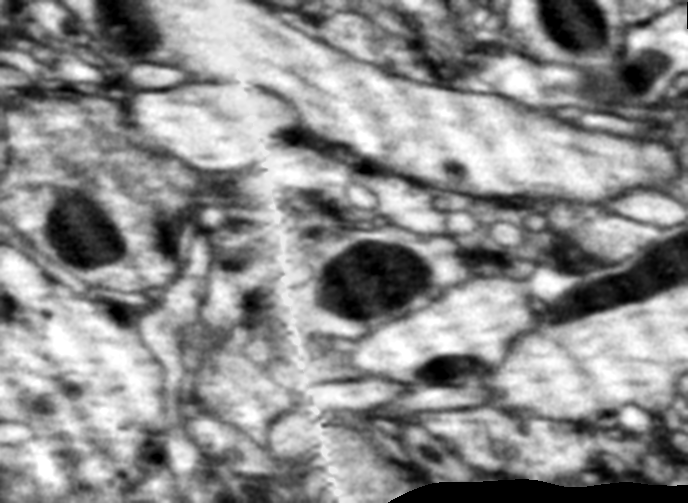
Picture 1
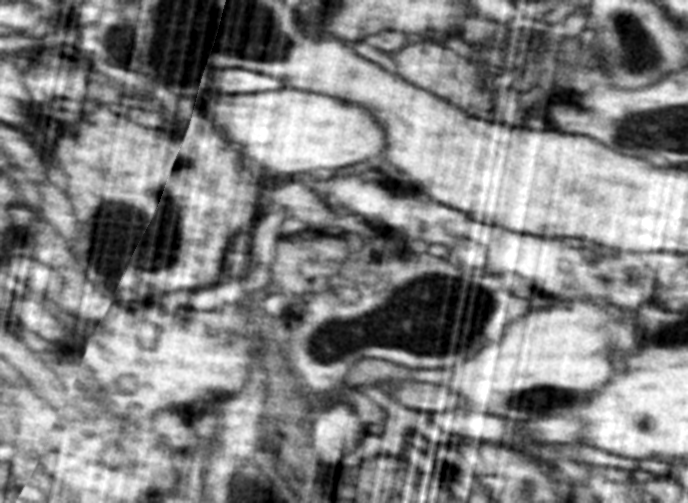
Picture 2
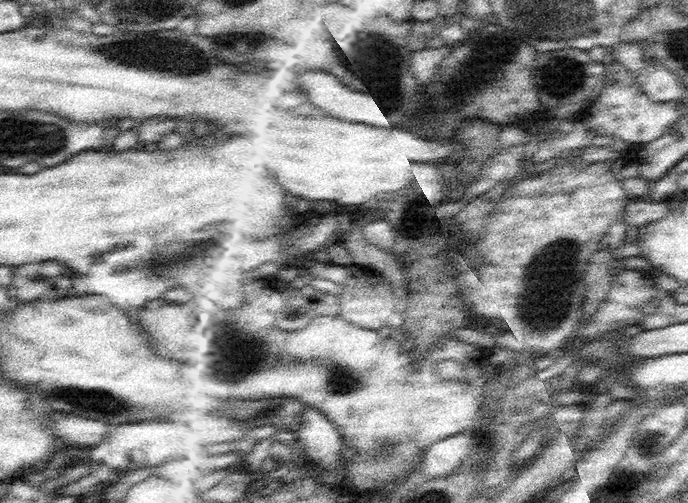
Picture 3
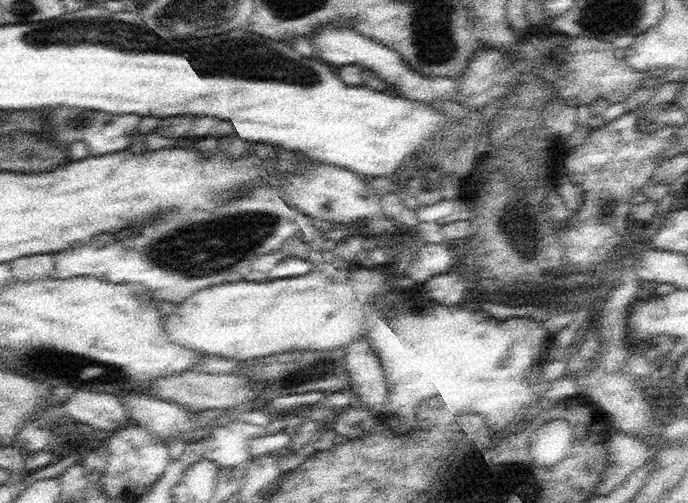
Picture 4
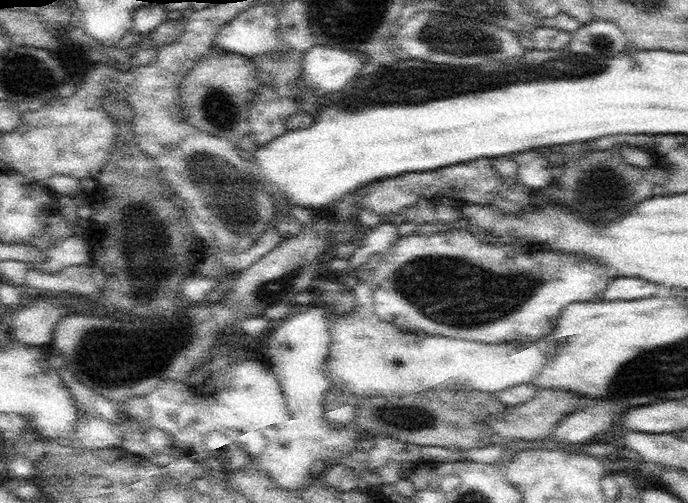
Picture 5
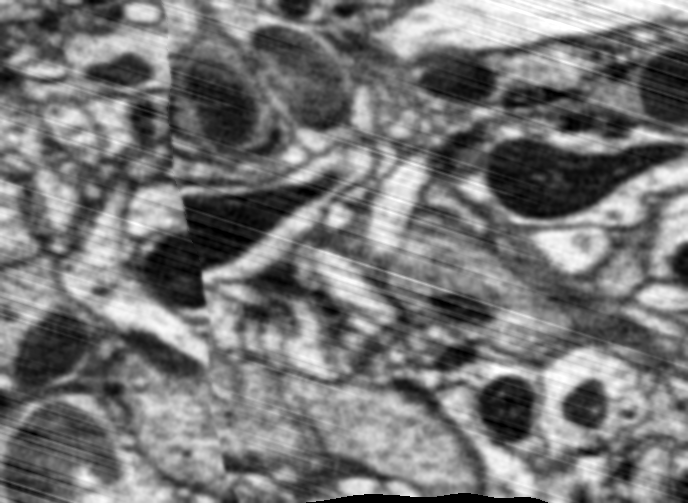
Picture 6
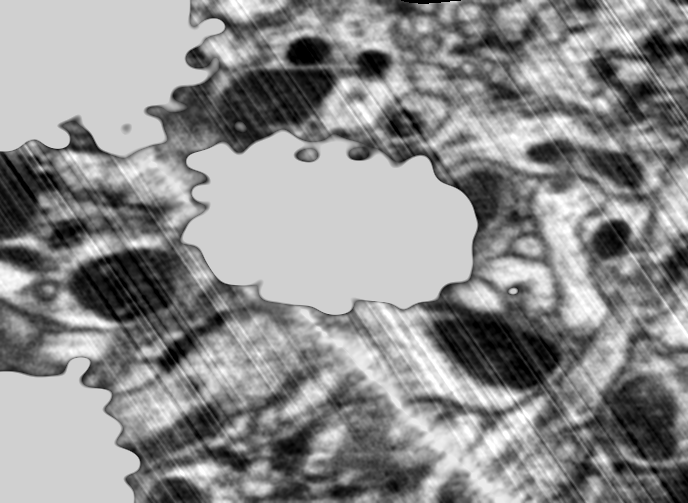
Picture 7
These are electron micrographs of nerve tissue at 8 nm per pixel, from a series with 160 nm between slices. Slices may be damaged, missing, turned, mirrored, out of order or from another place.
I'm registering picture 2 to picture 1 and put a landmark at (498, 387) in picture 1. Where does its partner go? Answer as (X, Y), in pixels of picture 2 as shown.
(547, 425)

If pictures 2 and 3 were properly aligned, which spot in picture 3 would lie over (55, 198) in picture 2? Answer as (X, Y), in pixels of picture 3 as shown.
(623, 241)

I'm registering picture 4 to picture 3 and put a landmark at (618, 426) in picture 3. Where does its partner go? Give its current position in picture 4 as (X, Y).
(676, 367)

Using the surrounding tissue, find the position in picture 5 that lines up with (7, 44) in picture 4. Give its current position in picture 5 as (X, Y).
(626, 71)

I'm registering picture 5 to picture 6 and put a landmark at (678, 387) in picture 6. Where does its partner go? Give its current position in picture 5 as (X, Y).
(636, 487)

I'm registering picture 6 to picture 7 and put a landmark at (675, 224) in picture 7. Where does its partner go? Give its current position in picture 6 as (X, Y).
(20, 139)

